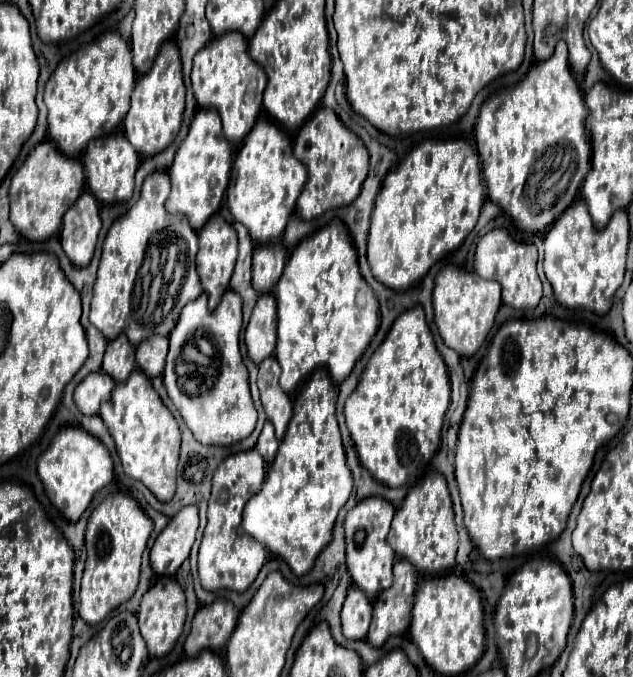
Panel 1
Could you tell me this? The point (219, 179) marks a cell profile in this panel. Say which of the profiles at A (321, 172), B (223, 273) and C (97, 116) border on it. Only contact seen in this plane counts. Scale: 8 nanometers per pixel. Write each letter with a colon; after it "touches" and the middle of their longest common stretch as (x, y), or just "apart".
A: apart
B: touches (207, 220)
C: apart

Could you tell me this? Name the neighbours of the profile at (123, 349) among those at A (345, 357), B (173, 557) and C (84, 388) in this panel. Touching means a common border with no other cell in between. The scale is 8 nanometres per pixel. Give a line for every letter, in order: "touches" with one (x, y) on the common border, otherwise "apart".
A: apart
B: apart
C: touches (109, 375)

